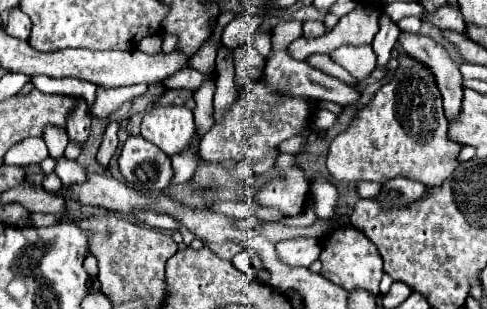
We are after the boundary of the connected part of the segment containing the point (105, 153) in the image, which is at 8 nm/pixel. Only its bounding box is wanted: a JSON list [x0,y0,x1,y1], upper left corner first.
[97,122,119,166]

